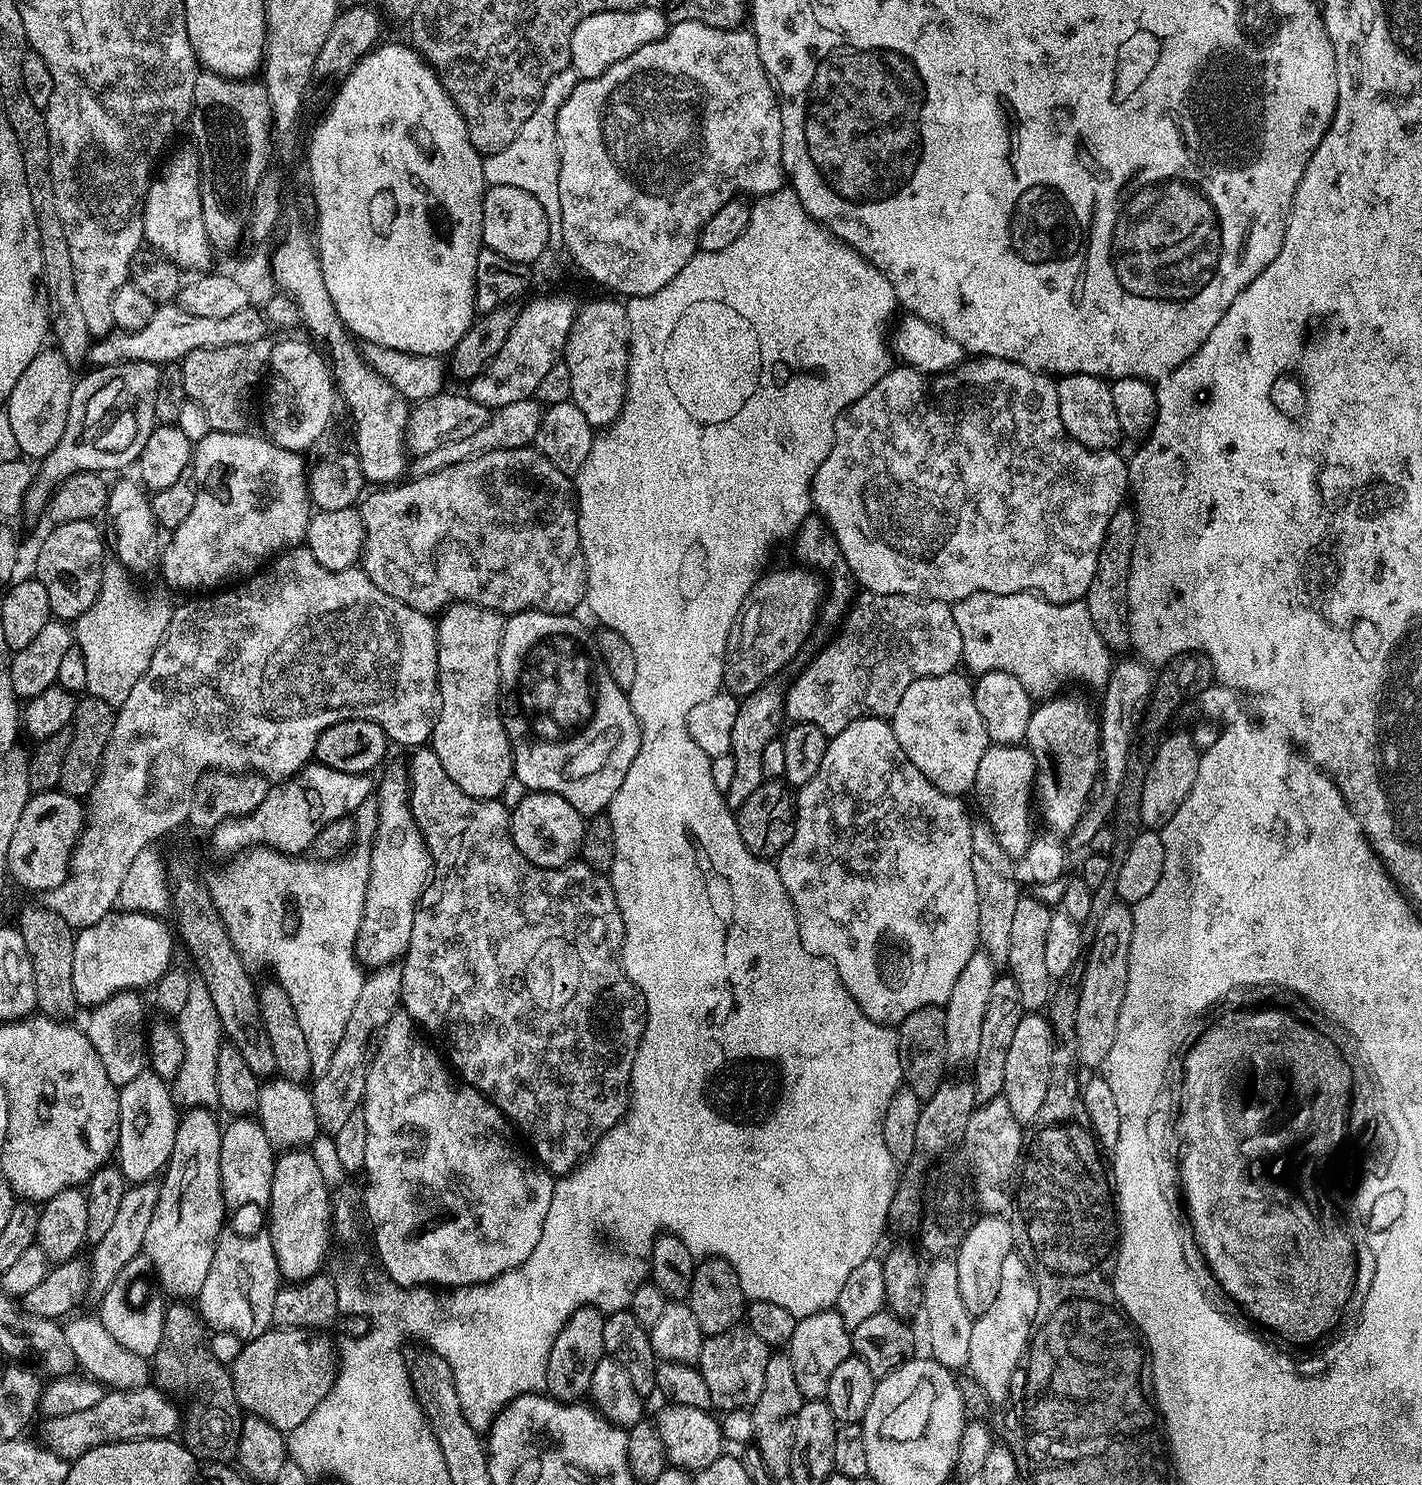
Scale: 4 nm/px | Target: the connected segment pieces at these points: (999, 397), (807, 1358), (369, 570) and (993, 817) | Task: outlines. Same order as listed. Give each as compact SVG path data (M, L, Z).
M982 356L965 359L949 371L932 375L907 366L893 367L877 384L870 386L870 390L866 390L866 394L862 394L862 398L858 398L849 408L845 408L836 417L834 442L830 446L830 454L826 454L822 466L818 466L818 470L812 477L812 506L815 515L819 516L827 524L829 530L832 531L832 537L838 542L840 556L844 559L844 565L847 566L853 581L865 592L877 592L878 594L890 594L891 596L910 596L917 600L942 600L945 602L955 602L975 592L989 592L990 594L1035 592L1038 596L1045 596L1050 602L1065 604L1075 600L1084 600L1087 597L1090 582L1096 578L1096 563L1100 557L1100 547L1104 541L1104 535L1115 512L1125 503L1126 493L1129 488L1128 466L1125 457L1122 458L1116 453L1116 450L1107 448L1084 448L1076 440L1071 440L1068 437L1068 431L1062 426L1062 418L1058 410L1056 380L1053 377L1043 372L1030 370L1026 366L1018 366L1009 360L994 358L993 356Z
M819 1312L799 1317L794 1326L794 1334L786 1346L790 1366L794 1366L794 1379L798 1382L798 1390L810 1400L827 1397L830 1386L830 1374L848 1356L853 1355L852 1334L842 1318L835 1312Z
M529 446L529 447L526 447L526 448L511 448L511 449L510 449L510 450L494 450L494 451L493 451L493 452L484 452L484 453L482 453L482 455L481 455L481 456L476 456L476 457L475 457L475 458L473 458L473 460L467 460L467 461L466 461L466 462L458 462L458 463L457 463L457 464L455 464L455 465L454 465L454 466L446 466L446 467L445 467L445 468L443 468L443 469L442 469L442 470L438 470L438 471L437 471L437 472L431 472L431 473L430 473L430 474L426 474L426 475L425 475L425 476L417 476L417 477L415 477L415 478L412 478L412 479L409 479L409 481L410 481L410 482L409 482L409 484L404 484L404 483L405 483L405 482L400 482L400 483L397 483L397 484L396 484L396 485L395 485L395 486L384 486L384 487L381 487L381 488L380 488L380 489L379 489L379 490L372 490L372 491L369 491L369 492L368 492L368 493L367 493L367 495L365 495L365 496L364 496L364 497L363 497L363 499L361 499L361 500L360 500L360 501L359 501L359 504L358 504L358 511L359 511L359 514L360 514L360 517L361 517L361 518L362 518L362 522L363 522L363 523L364 523L364 550L363 550L363 553L362 553L362 570L363 570L363 571L364 571L364 573L365 573L365 574L367 574L367 576L368 576L368 577L369 577L369 578L370 578L370 582L374 582L374 586L378 586L378 590L386 590L386 594L390 594L390 598L398 598L398 602L402 602L402 603L403 603L403 604L405 604L405 605L406 605L406 606L410 606L410 607L411 607L411 608L413 608L413 609L414 609L414 610L418 610L418 611L419 611L419 612L427 612L427 613L429 613L429 614L439 614L439 613L441 613L441 612L443 612L443 611L444 611L444 609L445 609L445 608L447 608L447 607L448 607L448 605L449 605L449 604L459 604L459 603L462 603L462 604L477 604L477 605L478 605L478 606L482 606L482 607L483 607L483 608L489 608L489 609L490 609L490 610L494 610L494 611L495 611L495 612L498 612L498 613L501 613L501 614L511 614L511 613L514 613L514 612L559 612L559 613L561 613L561 614L572 614L572 613L575 613L575 612L576 612L576 611L577 611L577 610L576 610L576 609L575 609L575 608L576 608L576 607L578 607L578 606L579 606L579 604L580 604L580 607L581 607L581 604L582 604L582 601L583 601L583 600L584 600L584 599L585 599L585 596L586 596L586 593L587 593L587 590L588 590L588 575L587 575L587 574L586 574L586 562L585 562L585 561L584 561L584 555L583 555L583 554L582 554L582 546L581 546L581 545L580 545L580 539L579 539L579 538L578 538L578 522L579 522L579 521L580 521L580 520L579 520L579 519L578 519L578 517L577 517L577 516L576 516L576 494L575 494L575 491L574 491L574 484L573 484L573 481L572 481L572 480L571 480L571 479L570 479L570 476L569 476L569 473L567 473L567 472L563 472L563 471L562 471L562 470L558 470L558 466L554 466L554 462L550 462L550 461L549 461L549 460L548 460L548 459L546 459L546 457L544 457L544 456L543 456L543 455L542 455L542 453L540 453L540 452L537 452L537 451L536 451L536 449L535 449L535 447L532 447L532 446Z
M1023 743L992 744L986 754L982 754L982 762L978 762L974 797L980 803L983 823L994 830L998 846L1002 846L1002 850L1017 862L1027 857L1034 839L1032 828L1028 825L1028 798L1031 794L1033 797L1037 776L1037 758Z

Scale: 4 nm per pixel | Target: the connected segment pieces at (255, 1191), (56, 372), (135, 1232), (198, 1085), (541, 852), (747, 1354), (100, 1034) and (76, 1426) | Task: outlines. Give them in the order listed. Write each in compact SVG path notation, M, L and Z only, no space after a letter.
M232 1118L223 1125L220 1141L220 1181L225 1209L244 1208L247 1204L267 1205L270 1198L270 1182L274 1178L277 1153L259 1119Z
M45 346L22 370L22 378L12 384L12 393L6 405L6 411L10 418L10 426L14 429L14 436L18 438L18 446L25 457L37 456L43 458L49 456L58 446L62 438L62 430L66 430L66 414L70 406L70 394L74 383L74 370L66 362L66 358L60 353L59 348L55 346Z
M156 1182L147 1184L133 1184L125 1187L122 1194L122 1202L118 1205L118 1215L114 1222L106 1229L106 1235L95 1241L96 1248L90 1255L90 1279L88 1291L93 1297L99 1298L110 1290L110 1282L118 1278L118 1270L126 1266L136 1256L141 1255L146 1242L146 1229L150 1226L150 1218L154 1218L154 1206L158 1206L158 1194L160 1185Z
M196 978L191 983L185 1009L178 1015L184 1057L174 1081L174 1096L185 1109L203 1106L212 1110L218 1105L216 1075L218 1074L218 1050L222 1043L222 1029L218 1010L214 1010L214 1002L210 1002L210 990L206 990L204 981Z
M528 792L522 802L518 802L518 806L511 809L510 819L514 846L518 846L525 858L534 862L534 866L563 868L565 864L573 863L579 857L586 820L578 814L578 810L574 810L574 806L570 806L570 802L566 802L566 798L553 792Z
M737 1326L722 1334L707 1337L700 1351L698 1367L702 1378L706 1378L706 1387L710 1389L712 1408L725 1413L739 1408L751 1409L758 1402L758 1394L762 1394L762 1382L766 1382L766 1362L770 1355L770 1345L762 1342L758 1334L754 1334L747 1326Z
M133 990L119 992L106 1002L97 1004L87 1013L86 1031L94 1050L98 1050L98 1058L102 1058L102 1066L110 1082L123 1086L146 1070L148 1054L146 1051L146 1019L144 1020L144 1004L140 1001L141 993Z
M159 1387L118 1388L105 1391L101 1401L86 1410L50 1417L43 1424L43 1443L71 1462L86 1454L86 1450L94 1450L94 1446L119 1440L167 1440L175 1437L182 1428L182 1412L177 1401Z

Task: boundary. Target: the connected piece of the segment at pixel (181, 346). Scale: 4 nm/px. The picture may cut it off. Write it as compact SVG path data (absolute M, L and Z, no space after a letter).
M161 303L154 318L150 318L150 322L146 322L146 326L140 330L127 332L116 328L107 336L99 337L88 351L88 360L97 368L122 362L150 362L157 366L172 366L183 361L194 350L258 342L265 339L268 332L270 325L259 307L249 306L226 318L202 318L198 314L190 314L179 303Z

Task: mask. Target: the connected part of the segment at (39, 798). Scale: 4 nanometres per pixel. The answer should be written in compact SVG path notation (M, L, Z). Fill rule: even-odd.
M59 790L33 792L30 802L26 802L26 810L22 810L22 818L18 821L14 839L10 842L9 877L37 894L62 886L68 876L72 851L80 842L85 819L85 805L77 797Z

